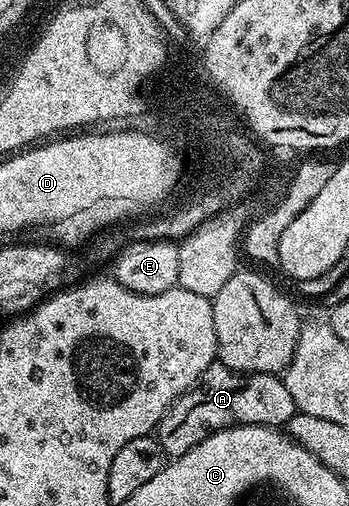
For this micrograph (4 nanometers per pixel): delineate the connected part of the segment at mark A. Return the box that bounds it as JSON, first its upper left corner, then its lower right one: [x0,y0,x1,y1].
[154,363,297,458]

